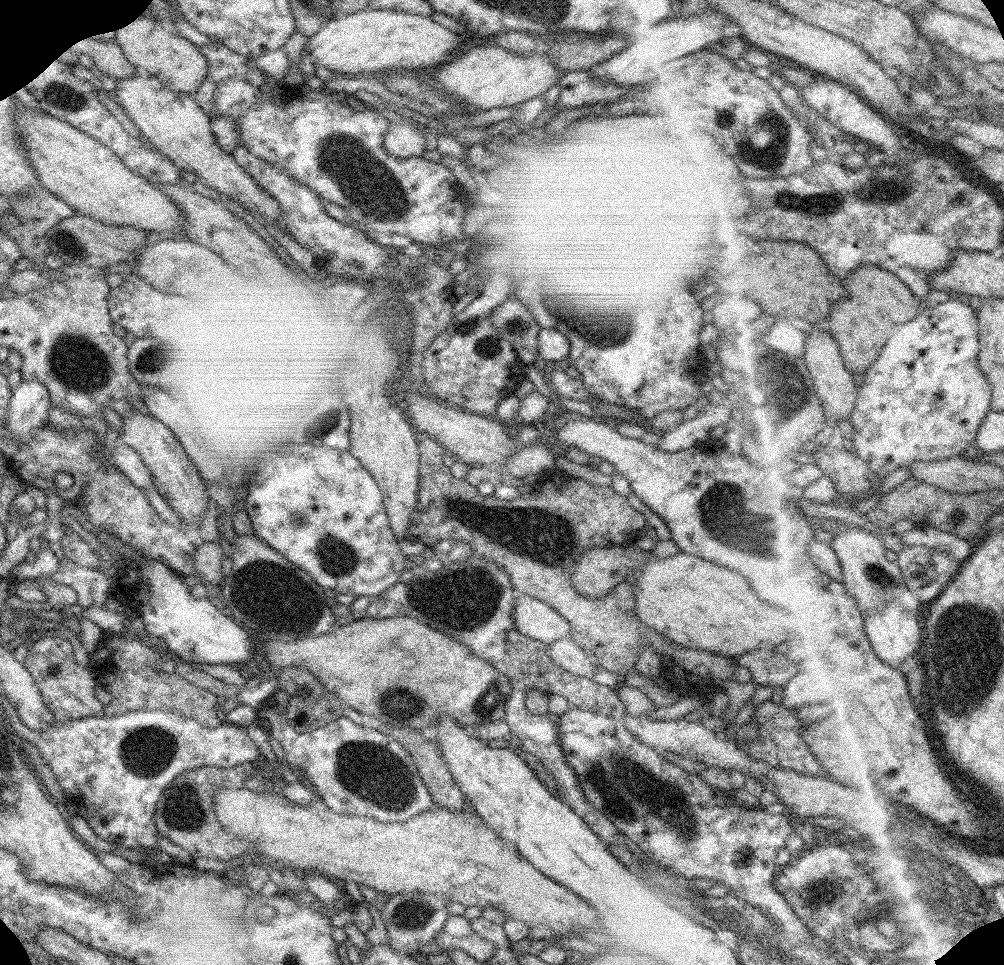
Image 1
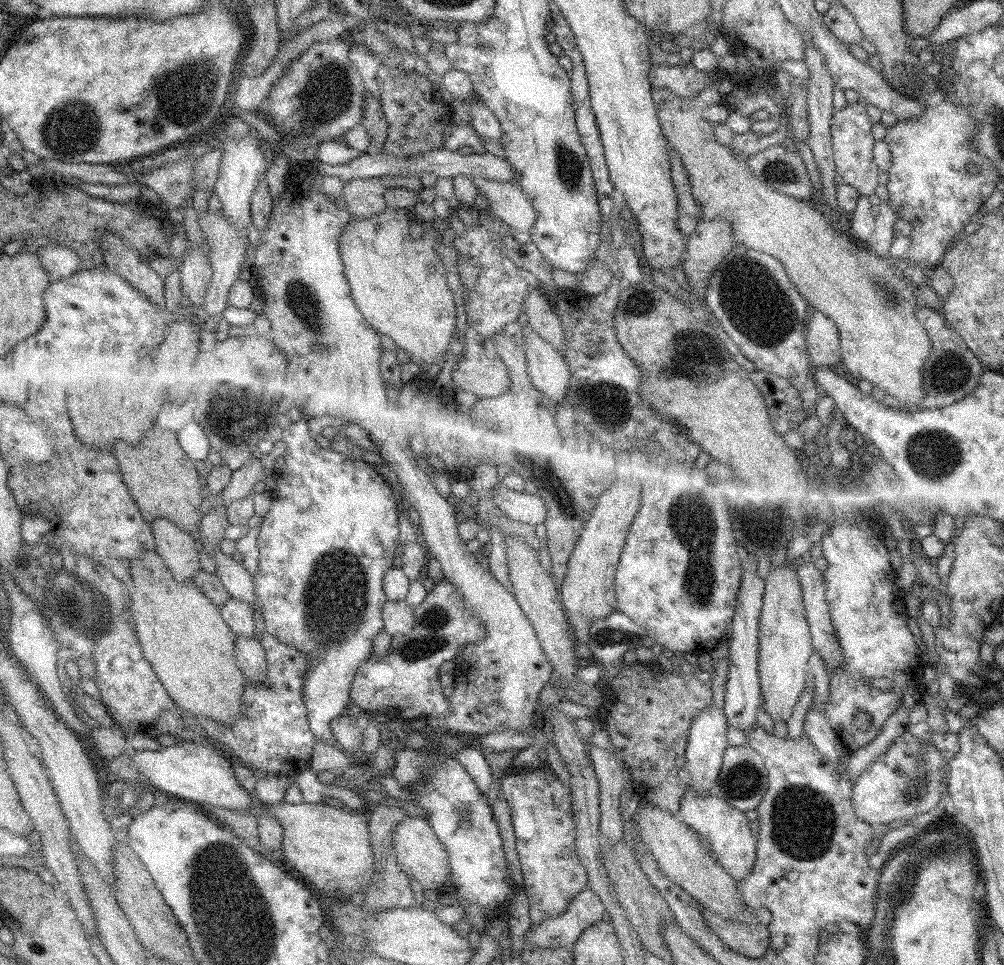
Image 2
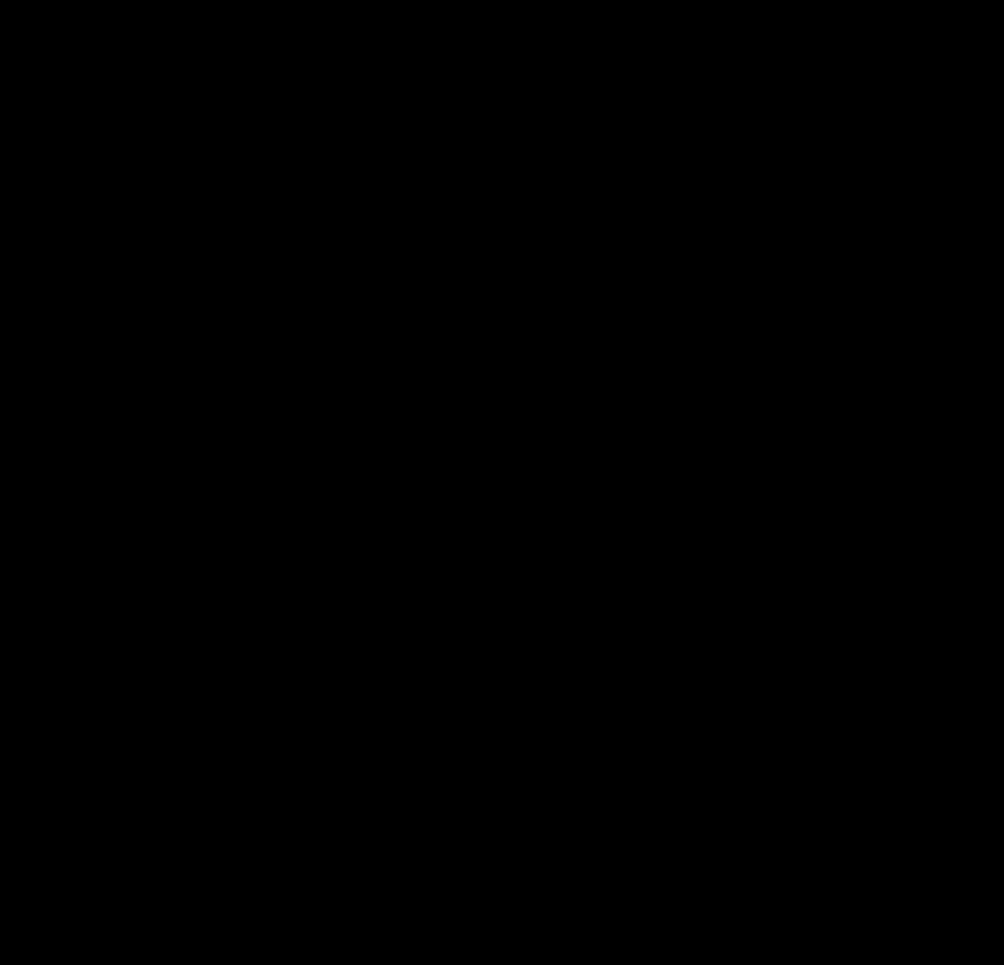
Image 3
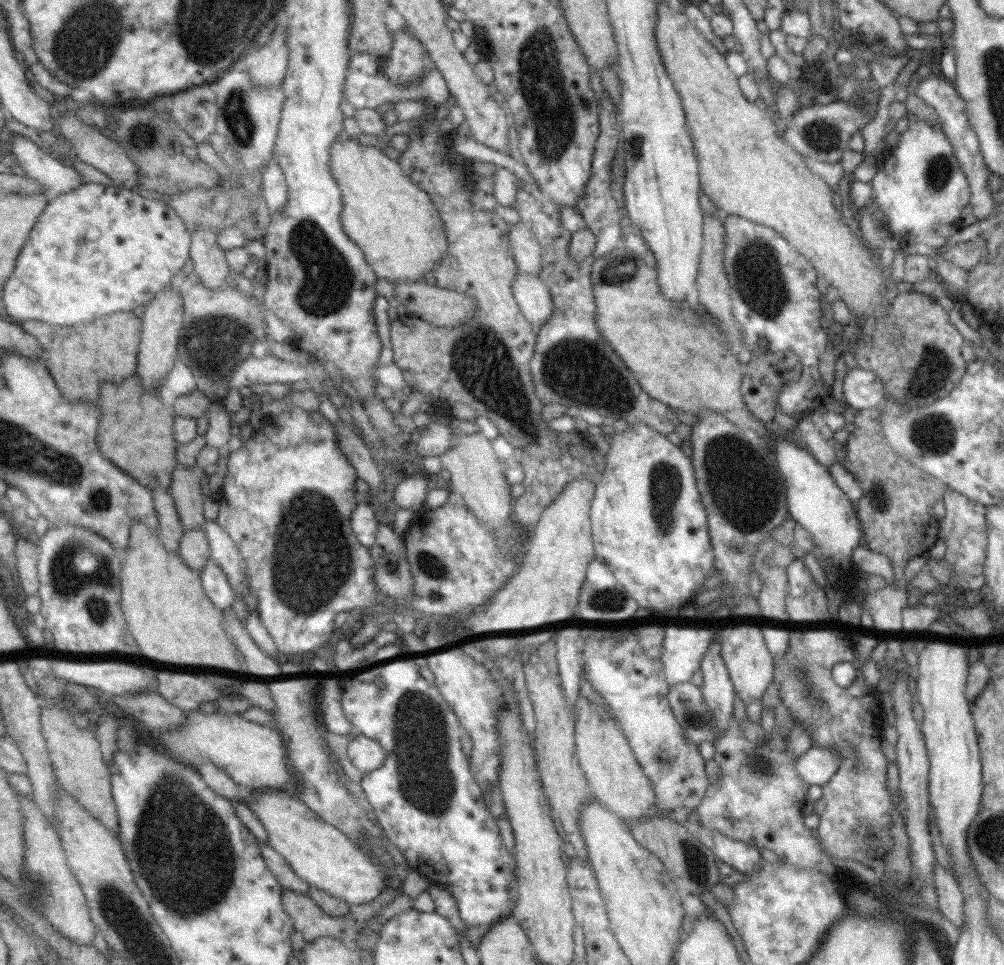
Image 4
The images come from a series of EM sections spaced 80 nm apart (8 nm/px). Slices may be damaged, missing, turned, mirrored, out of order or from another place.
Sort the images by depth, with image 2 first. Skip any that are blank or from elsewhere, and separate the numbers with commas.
2, 1, 4

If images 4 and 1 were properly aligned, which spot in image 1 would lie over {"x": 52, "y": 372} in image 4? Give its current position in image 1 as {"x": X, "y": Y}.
{"x": 891, "y": 272}

